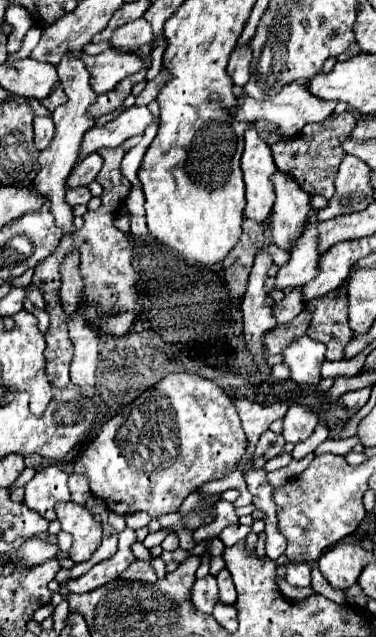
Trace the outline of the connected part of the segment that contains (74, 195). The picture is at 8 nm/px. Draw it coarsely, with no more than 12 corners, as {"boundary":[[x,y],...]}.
{"boundary":[[66,188],[70,206],[88,204],[92,194],[88,188]]}

